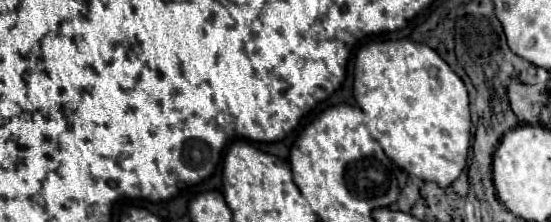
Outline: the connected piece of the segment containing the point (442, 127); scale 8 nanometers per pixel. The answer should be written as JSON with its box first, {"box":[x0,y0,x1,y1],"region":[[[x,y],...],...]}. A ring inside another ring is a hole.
{"box":[352,39,470,187],"region":[[[410,39],[368,43],[358,51],[354,63],[354,99],[352,107],[360,107],[366,113],[368,133],[398,167],[420,181],[434,181],[440,187],[448,187],[458,179],[470,149],[470,99],[462,79],[434,49]]]}

